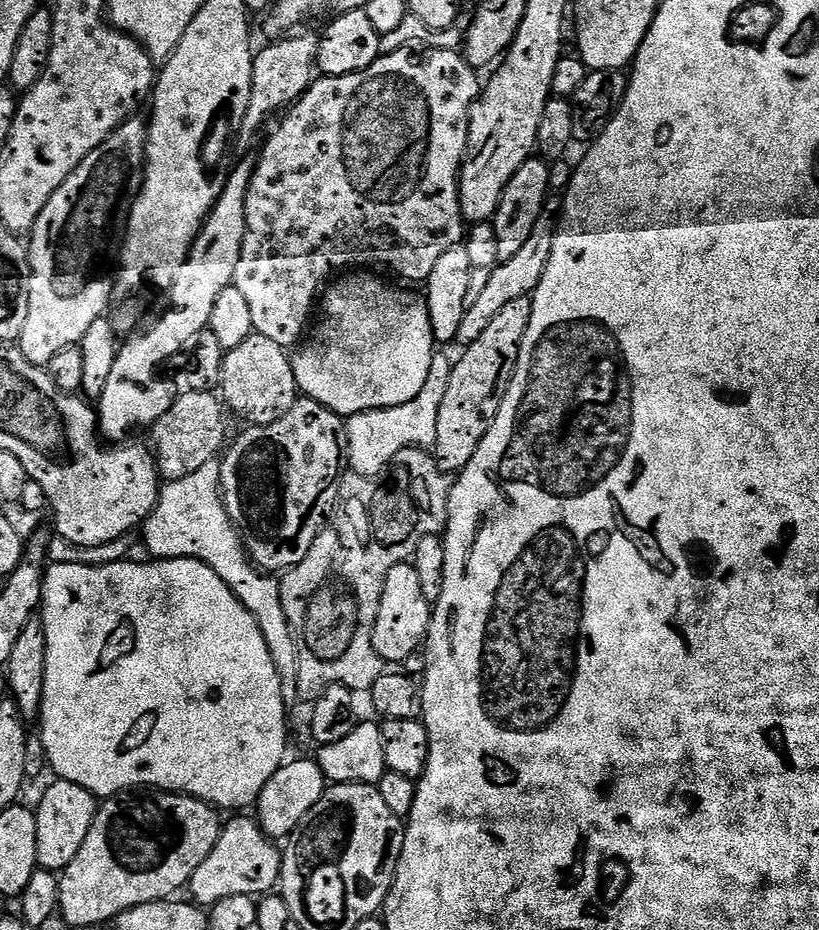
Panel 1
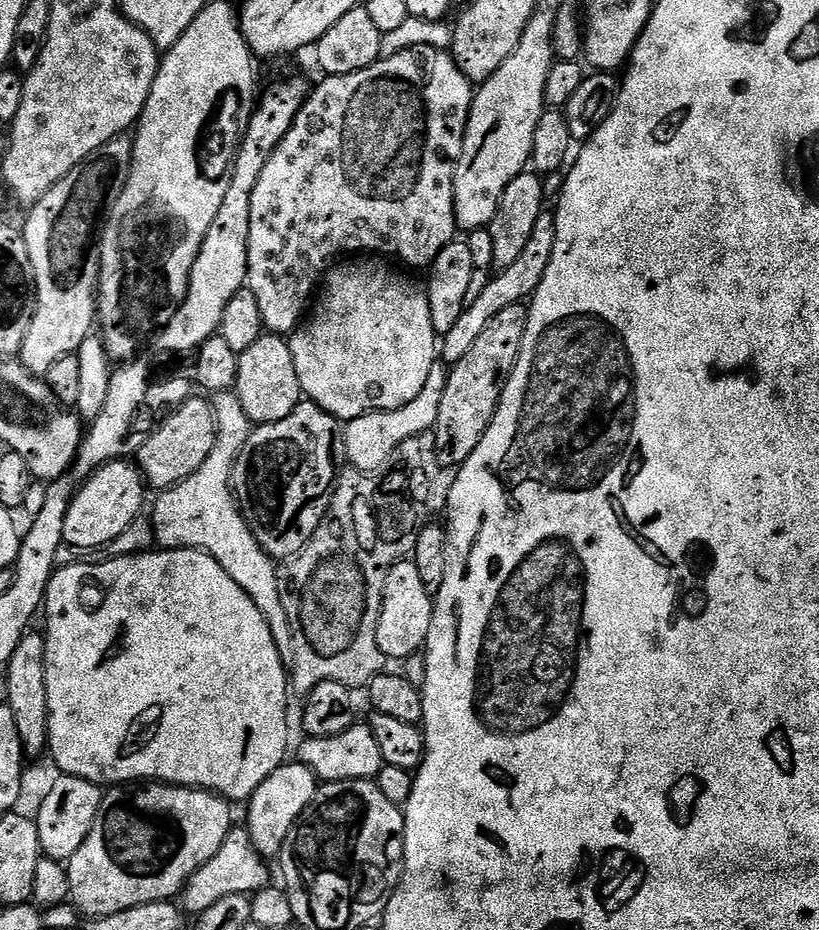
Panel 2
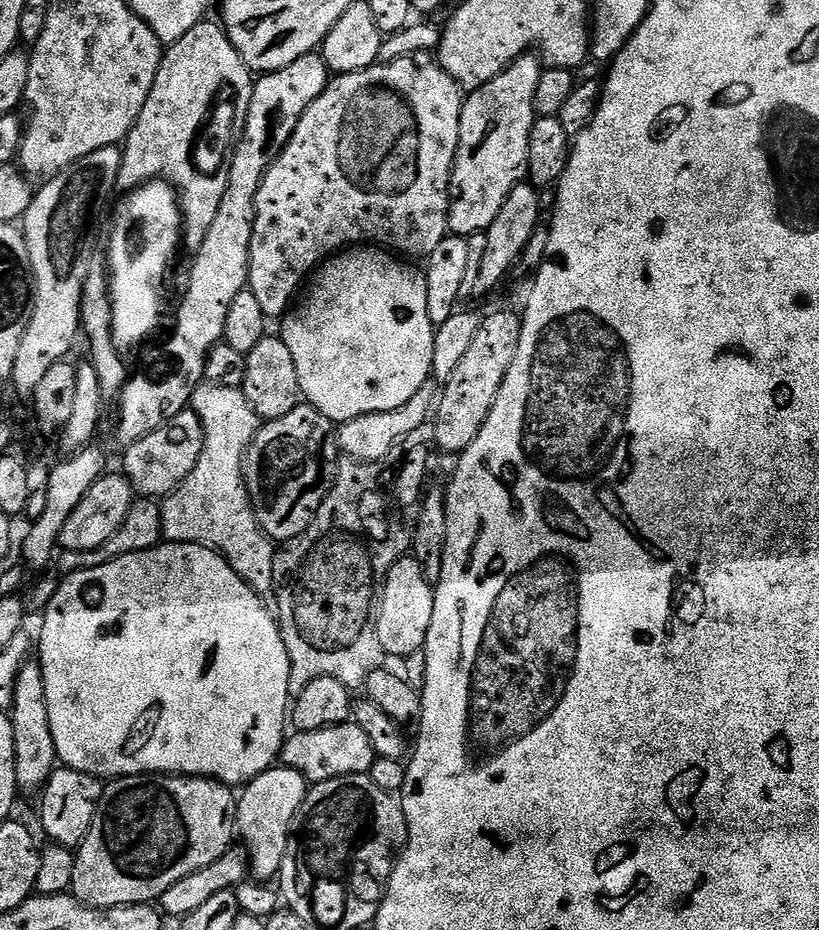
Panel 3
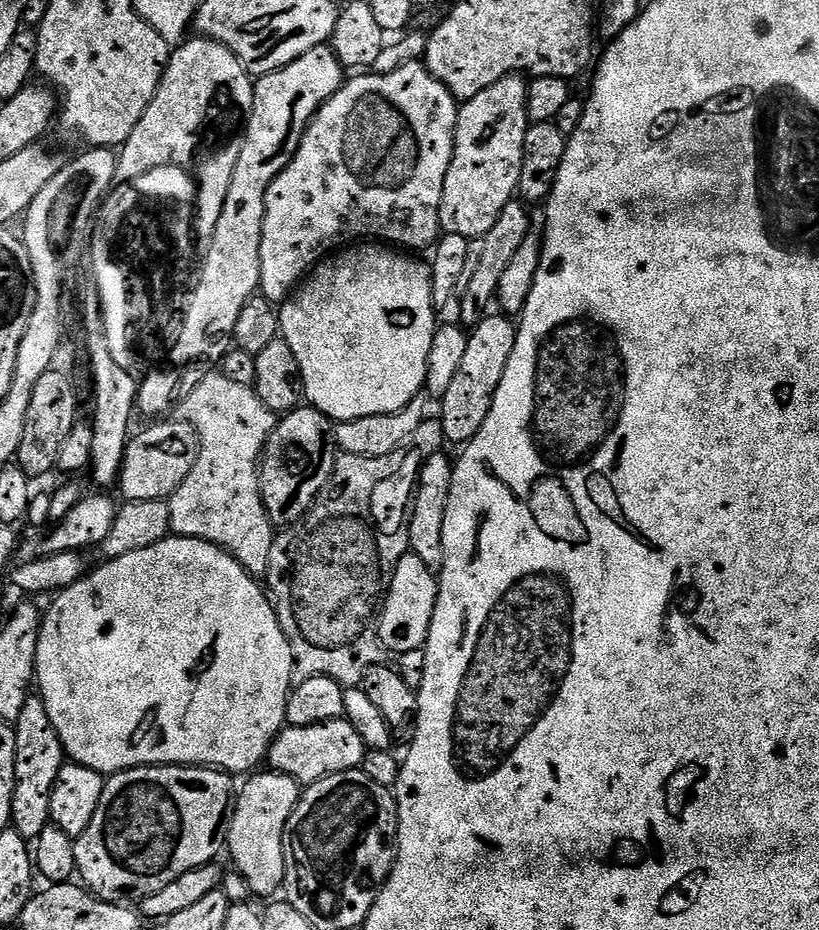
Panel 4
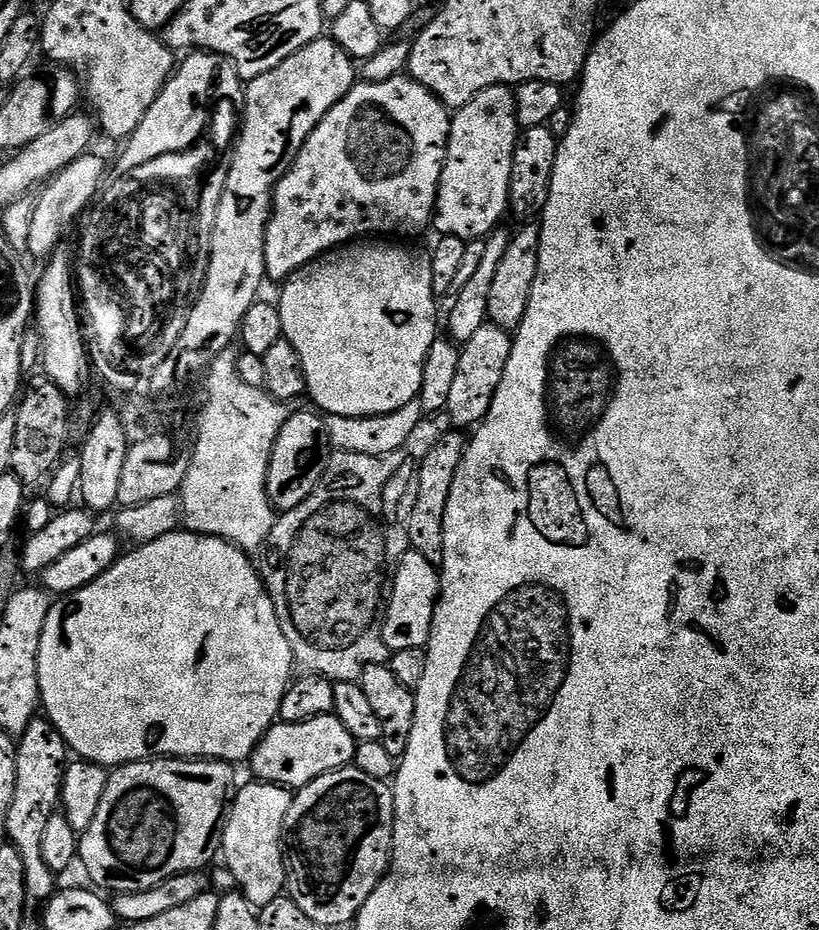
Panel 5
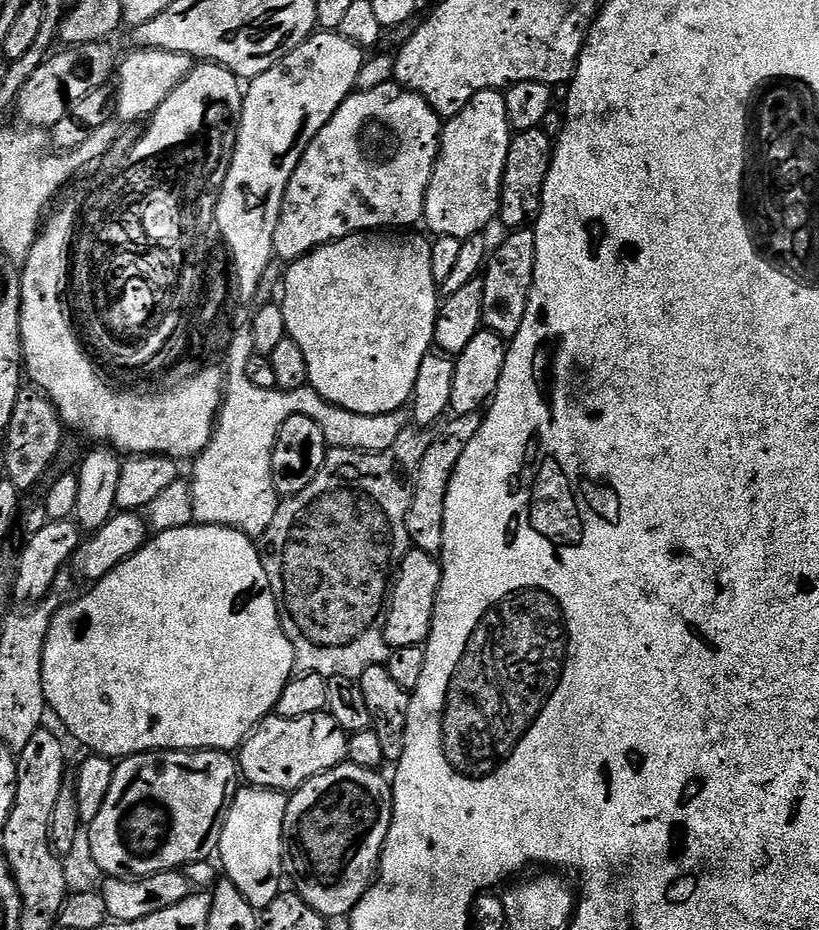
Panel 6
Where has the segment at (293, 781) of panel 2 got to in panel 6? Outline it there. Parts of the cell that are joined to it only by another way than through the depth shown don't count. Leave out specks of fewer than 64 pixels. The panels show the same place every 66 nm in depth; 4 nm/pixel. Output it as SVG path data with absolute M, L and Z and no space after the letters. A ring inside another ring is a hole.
M244 786L237 791L222 826L219 867L223 875L234 882L238 890L242 890L242 898L246 898L246 902L250 902L250 906L257 910L268 908L270 902L280 896L286 884L284 819L287 805L288 796L283 792Z

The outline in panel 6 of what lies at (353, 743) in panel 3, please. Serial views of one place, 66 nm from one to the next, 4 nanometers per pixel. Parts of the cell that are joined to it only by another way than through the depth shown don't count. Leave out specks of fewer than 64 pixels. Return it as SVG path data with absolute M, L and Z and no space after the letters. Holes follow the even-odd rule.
M327 711L306 714L306 718L282 718L275 714L264 719L238 749L238 772L253 788L291 794L310 778L337 768L348 758L349 733L334 722Z

